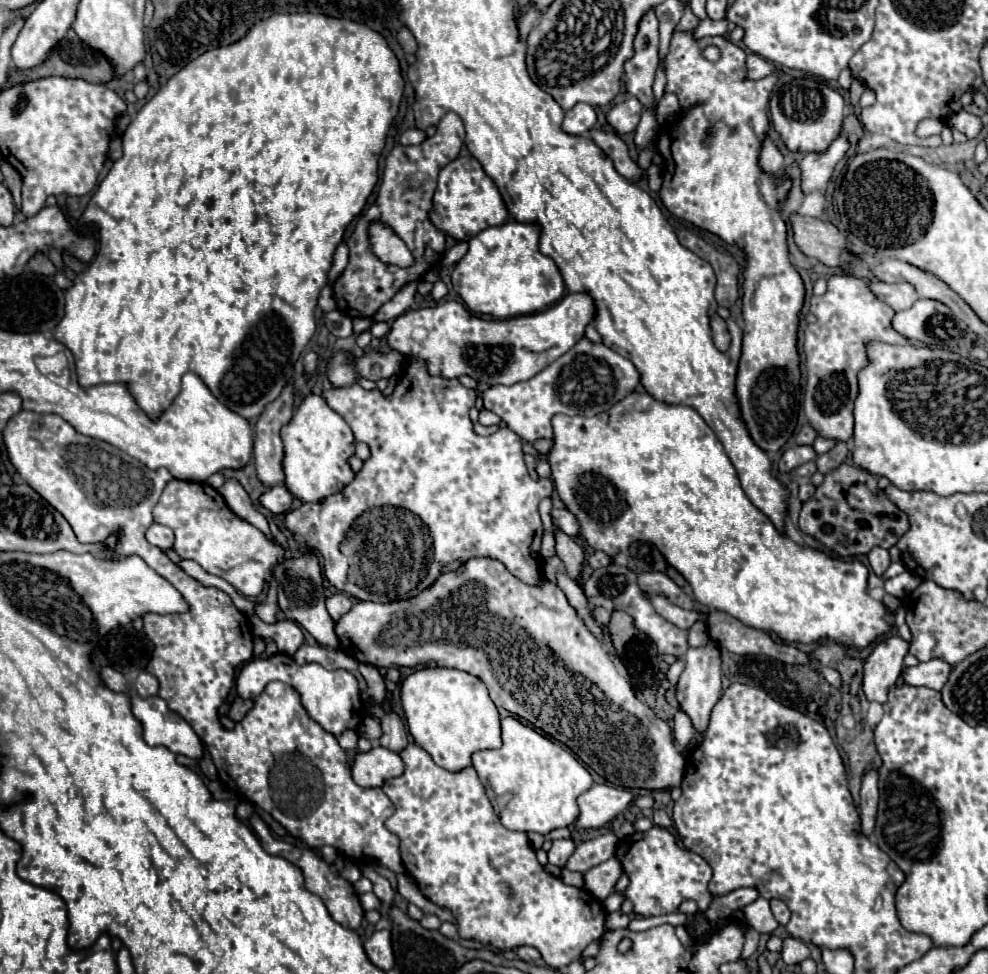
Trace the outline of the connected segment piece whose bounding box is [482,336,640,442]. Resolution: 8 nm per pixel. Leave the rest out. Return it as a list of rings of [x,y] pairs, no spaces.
[[[584,336],[576,342],[576,346],[572,346],[572,350],[562,354],[534,378],[514,386],[492,386],[482,398],[486,410],[498,414],[522,440],[534,442],[538,438],[552,438],[550,420],[554,414],[594,416],[606,412],[634,392],[638,382],[640,376],[628,358],[620,356],[602,342],[590,342]]]

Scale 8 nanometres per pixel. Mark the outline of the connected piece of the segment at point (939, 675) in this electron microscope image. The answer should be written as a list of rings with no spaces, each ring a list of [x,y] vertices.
[[[930,660],[930,662],[920,662],[918,666],[904,668],[902,676],[904,682],[910,686],[926,686],[932,690],[942,690],[944,682],[948,682],[948,674],[952,672],[952,666],[944,660]]]

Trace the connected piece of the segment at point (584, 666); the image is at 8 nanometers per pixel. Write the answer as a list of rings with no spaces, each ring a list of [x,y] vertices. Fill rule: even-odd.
[[[472,558],[466,564],[462,564],[458,570],[448,572],[448,574],[440,574],[436,578],[436,582],[430,588],[426,588],[424,592],[420,592],[416,598],[410,598],[410,600],[404,600],[404,602],[388,602],[388,604],[356,602],[352,606],[352,610],[346,612],[334,624],[334,630],[336,630],[336,636],[340,640],[340,650],[342,652],[346,652],[350,658],[354,658],[358,662],[364,662],[364,664],[370,664],[370,666],[376,666],[376,668],[390,668],[390,666],[408,666],[408,668],[414,668],[418,664],[434,662],[438,666],[456,668],[456,670],[464,670],[464,672],[470,672],[470,674],[478,676],[486,684],[486,688],[490,692],[490,698],[492,698],[492,702],[496,706],[502,706],[508,712],[512,712],[512,714],[532,722],[536,728],[544,730],[554,740],[566,744],[574,754],[578,754],[578,758],[584,764],[588,764],[598,776],[606,778],[614,786],[630,788],[630,790],[632,788],[642,788],[642,790],[672,790],[672,788],[678,788],[682,778],[684,778],[686,760],[678,752],[678,748],[674,746],[674,736],[672,736],[672,728],[668,726],[668,722],[662,720],[652,708],[648,708],[644,702],[640,702],[636,698],[630,682],[616,670],[614,662],[610,660],[608,652],[602,648],[600,640],[578,618],[576,610],[568,604],[564,592],[556,584],[552,584],[548,580],[544,580],[540,586],[528,586],[528,584],[522,584],[516,576],[512,576],[502,562],[490,560],[490,558]]]

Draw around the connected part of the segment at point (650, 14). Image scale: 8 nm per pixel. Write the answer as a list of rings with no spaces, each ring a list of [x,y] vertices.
[[[650,8],[638,22],[638,32],[634,38],[634,56],[624,64],[626,92],[638,98],[644,106],[652,104],[652,74],[656,74],[660,64],[658,46],[658,18],[654,14],[654,8]]]

